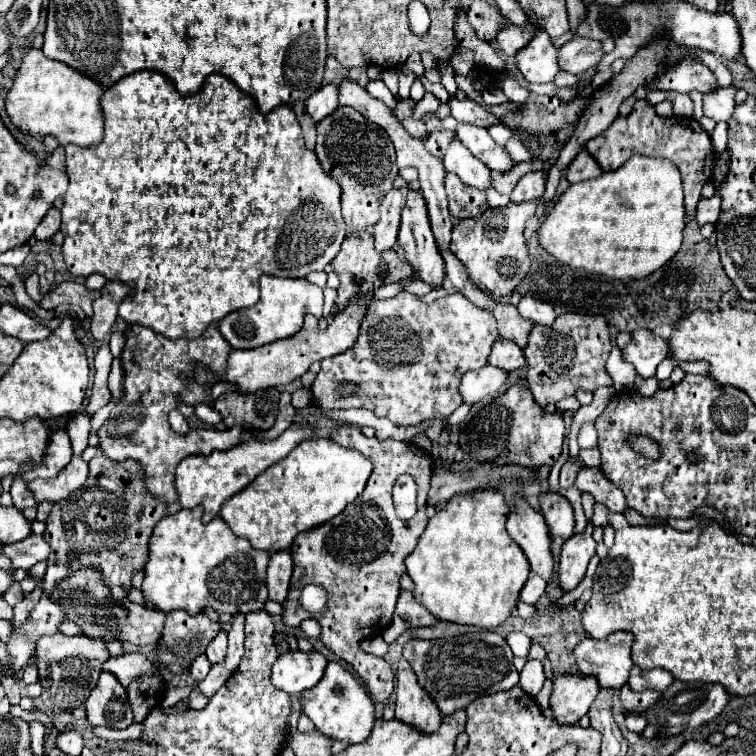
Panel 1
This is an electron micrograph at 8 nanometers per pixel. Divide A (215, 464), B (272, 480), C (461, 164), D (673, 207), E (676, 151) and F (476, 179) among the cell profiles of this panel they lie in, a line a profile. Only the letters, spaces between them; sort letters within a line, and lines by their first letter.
A
B
C F
D
E

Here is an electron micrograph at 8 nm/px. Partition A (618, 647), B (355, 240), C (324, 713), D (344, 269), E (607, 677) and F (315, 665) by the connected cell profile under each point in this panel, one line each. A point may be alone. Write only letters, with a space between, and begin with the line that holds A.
A E
B D
C
F

